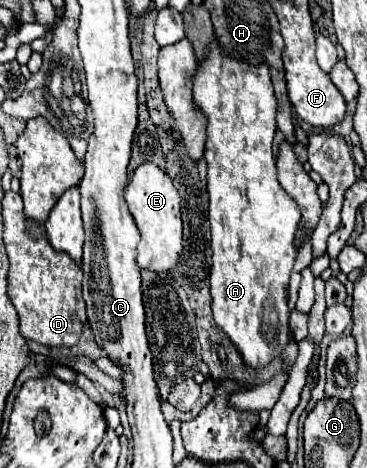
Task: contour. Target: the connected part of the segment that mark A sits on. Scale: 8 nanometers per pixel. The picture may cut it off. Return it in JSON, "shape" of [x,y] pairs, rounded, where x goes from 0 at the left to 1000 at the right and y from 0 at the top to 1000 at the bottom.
{"shape":[[[583,88],[567,105],[561,130],[545,135],[529,160],[529,220],[567,250],[561,344],[567,344],[567,417],[572,417],[572,498],[578,498],[578,669],[589,694],[621,716],[665,780],[736,780],[790,729],[790,656],[785,600],[807,553],[807,498],[817,485],[817,447],[801,425],[757,395],[757,361],[741,327],[741,297],[752,280],[752,207],[725,139],[681,143],[621,122]]]}

